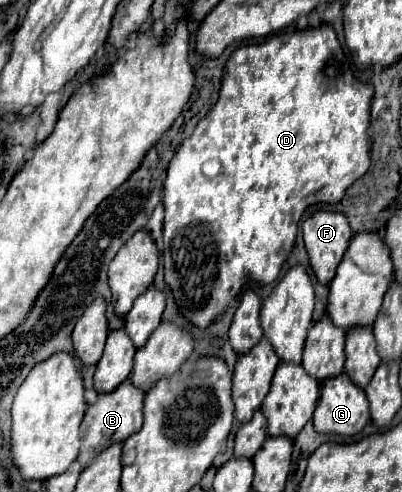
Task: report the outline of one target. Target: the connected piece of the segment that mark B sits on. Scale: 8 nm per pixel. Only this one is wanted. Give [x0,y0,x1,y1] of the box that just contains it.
[78,381,144,469]

